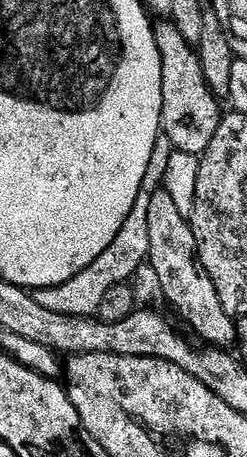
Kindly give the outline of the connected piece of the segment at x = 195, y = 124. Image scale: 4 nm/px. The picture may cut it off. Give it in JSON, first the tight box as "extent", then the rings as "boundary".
{"extent":[156,20,222,155],"boundary":[[[168,20],[156,26],[156,43],[162,56],[162,116],[160,125],[163,137],[170,140],[173,151],[202,155],[210,148],[210,140],[220,127],[222,117],[221,99],[216,98],[207,86],[197,51]]]}

